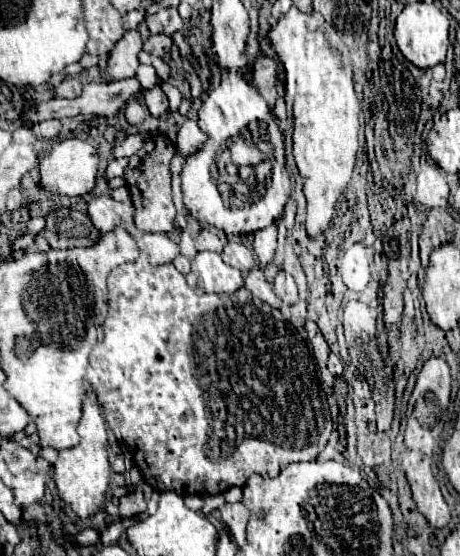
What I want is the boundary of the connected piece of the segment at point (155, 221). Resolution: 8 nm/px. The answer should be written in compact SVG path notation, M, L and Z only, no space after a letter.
M150 135L144 141L144 147L130 157L130 163L122 175L122 179L128 185L136 215L134 223L140 233L172 233L176 231L174 227L174 217L176 209L172 203L172 193L170 193L170 159L176 153L174 143L166 135Z

